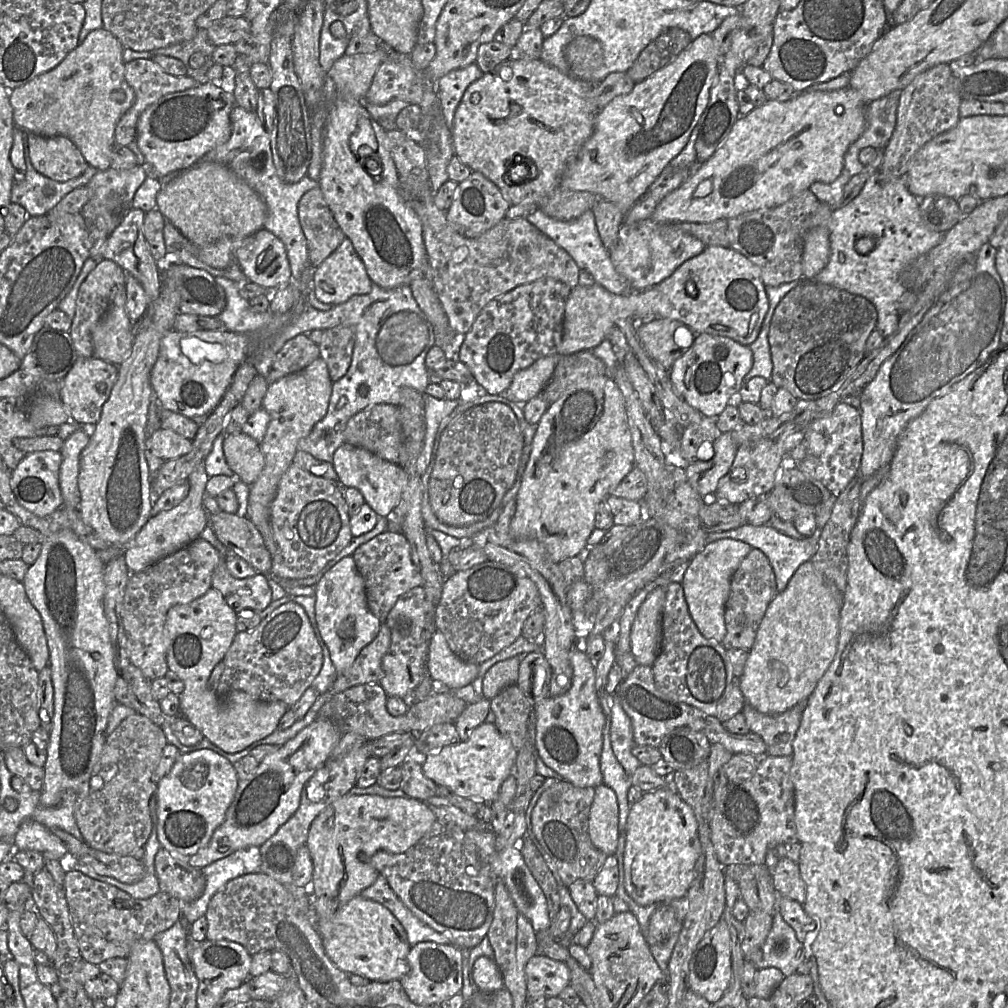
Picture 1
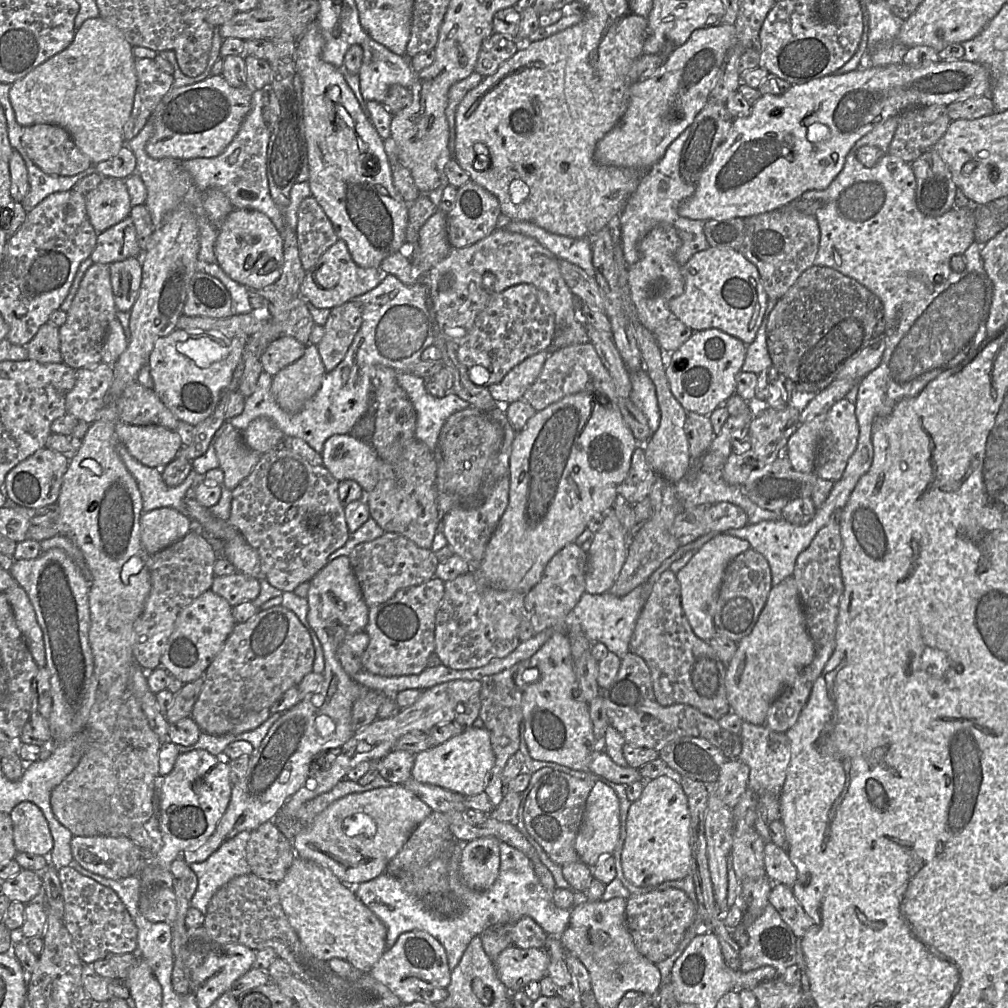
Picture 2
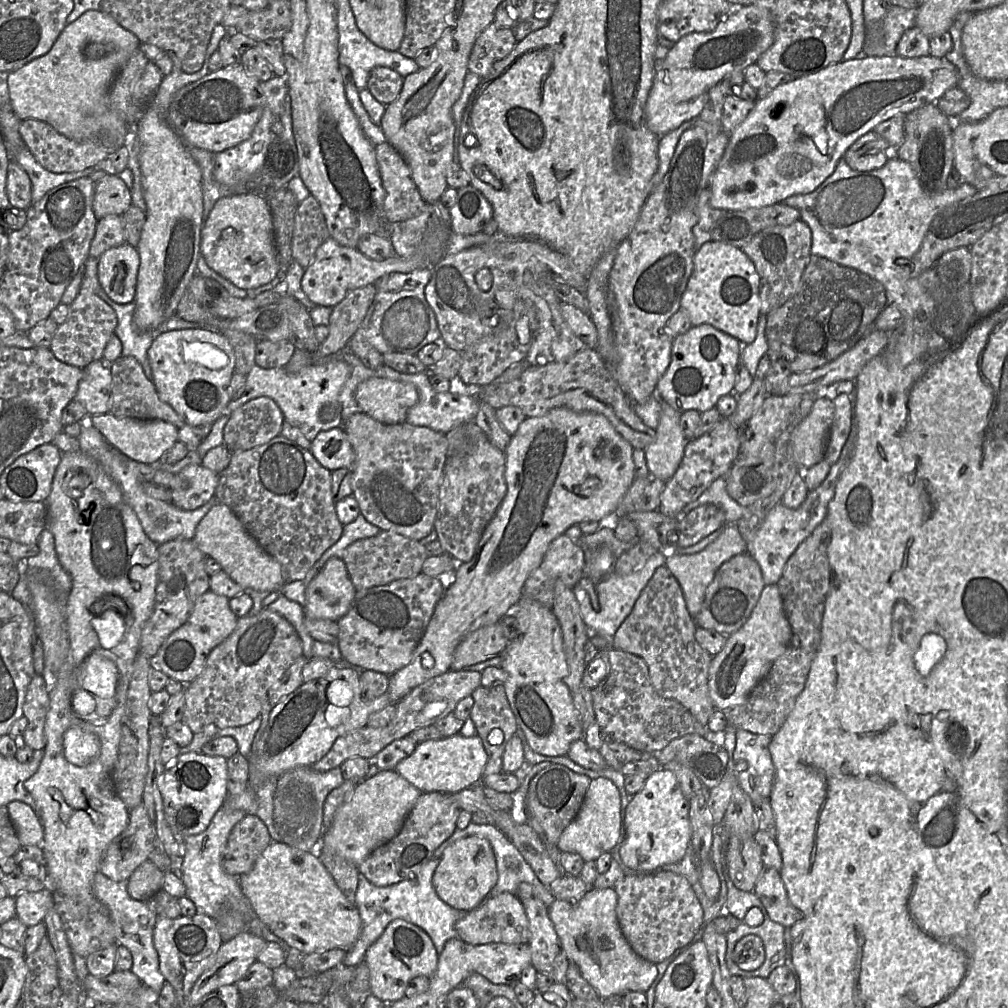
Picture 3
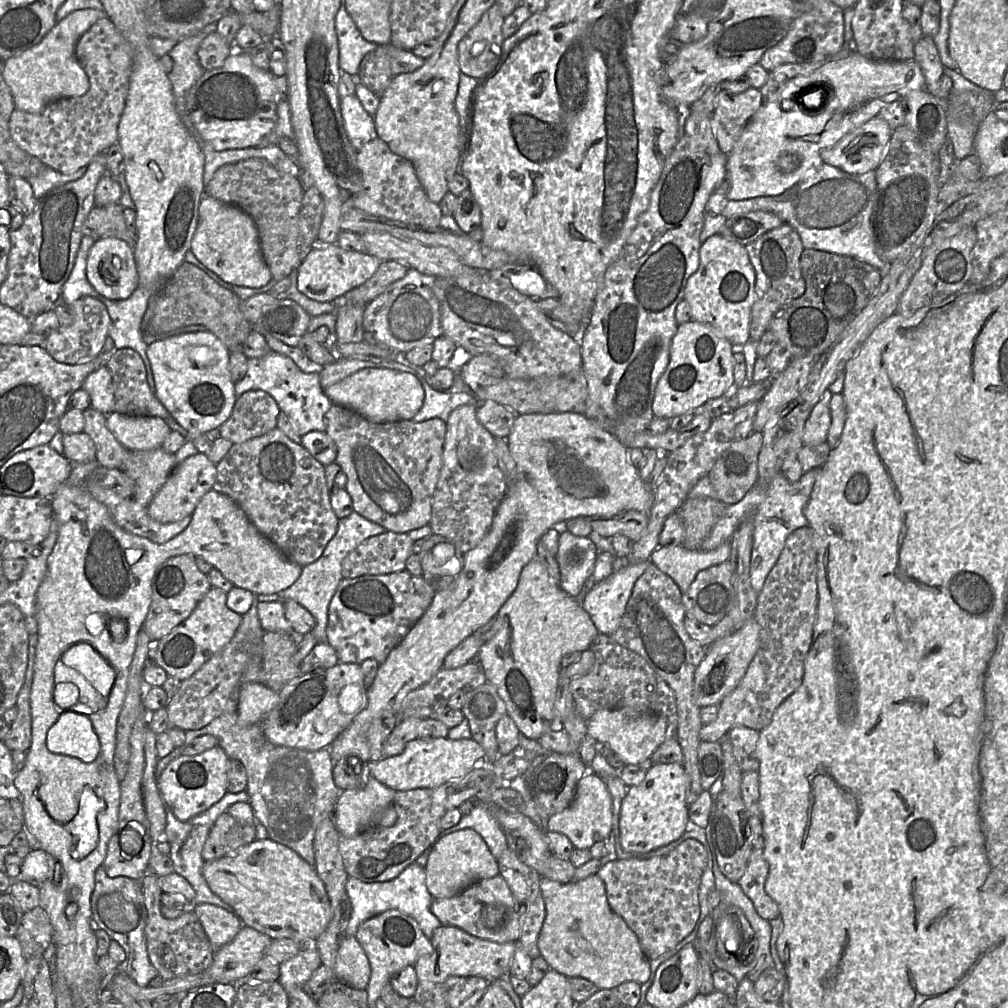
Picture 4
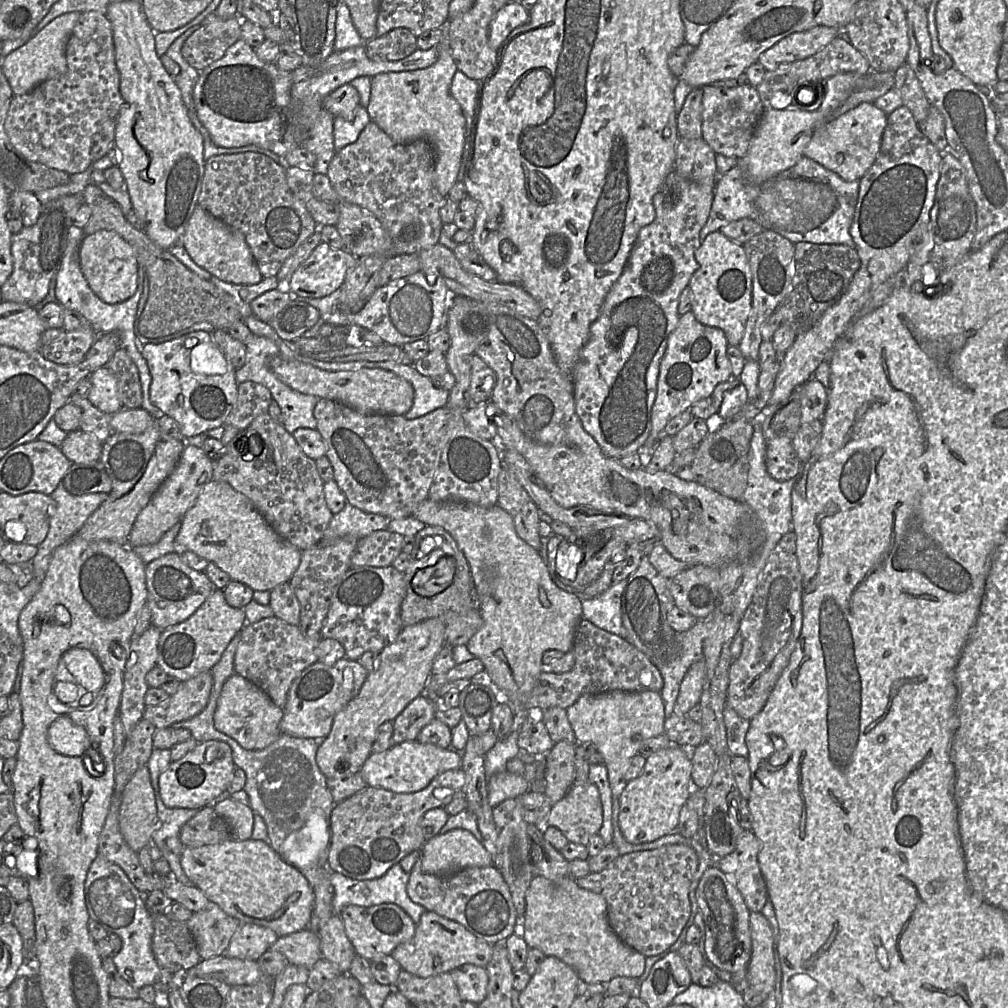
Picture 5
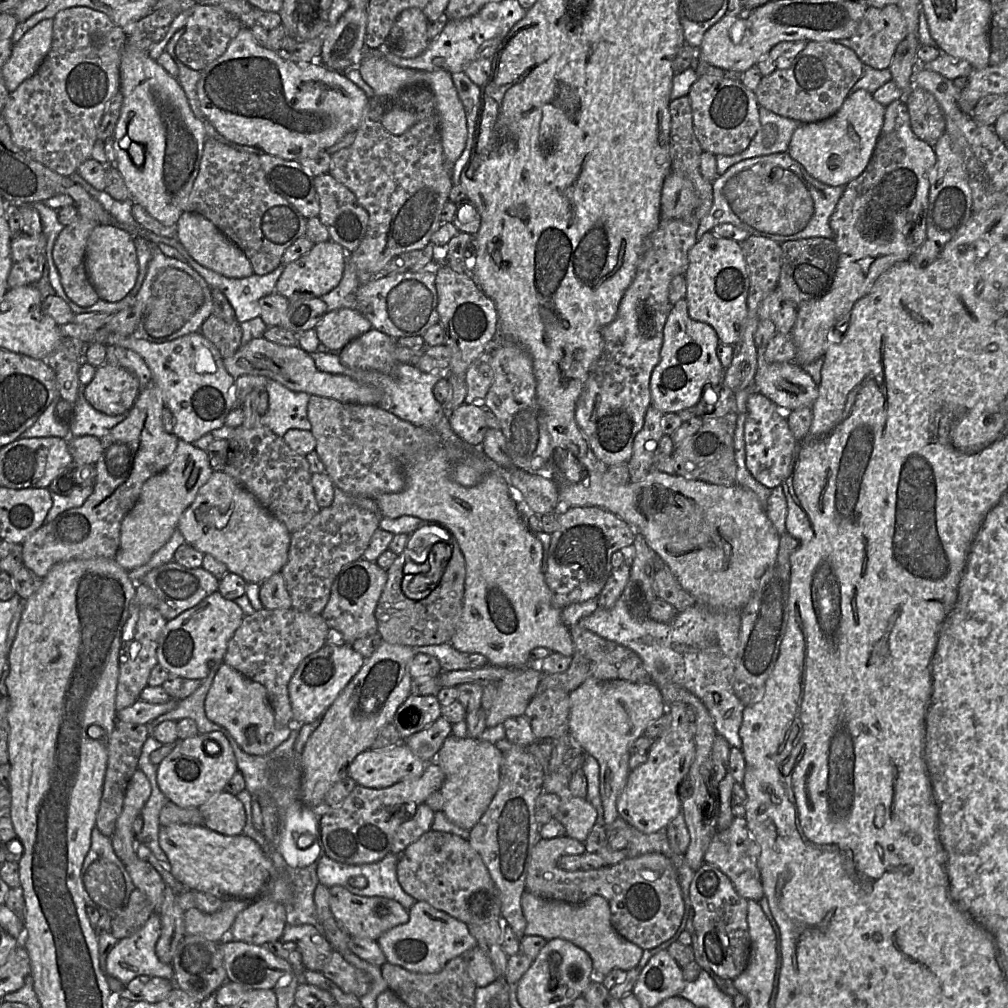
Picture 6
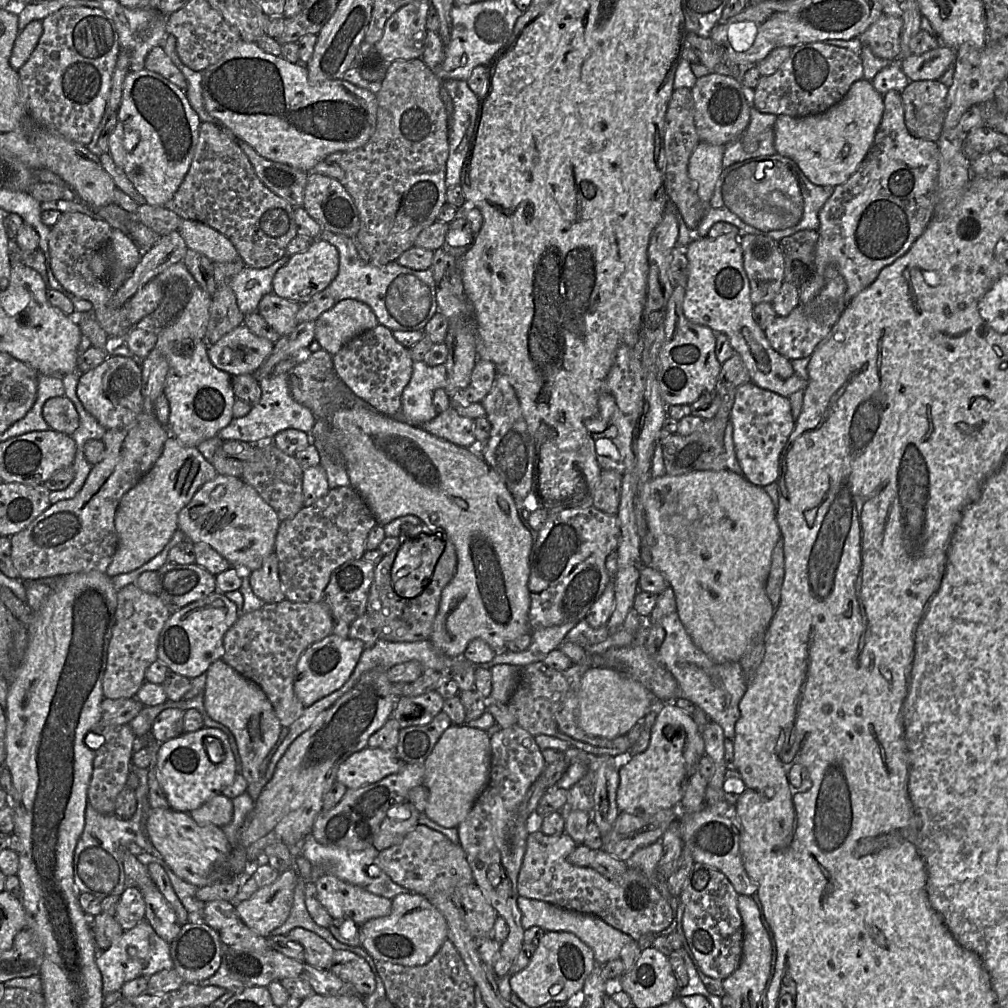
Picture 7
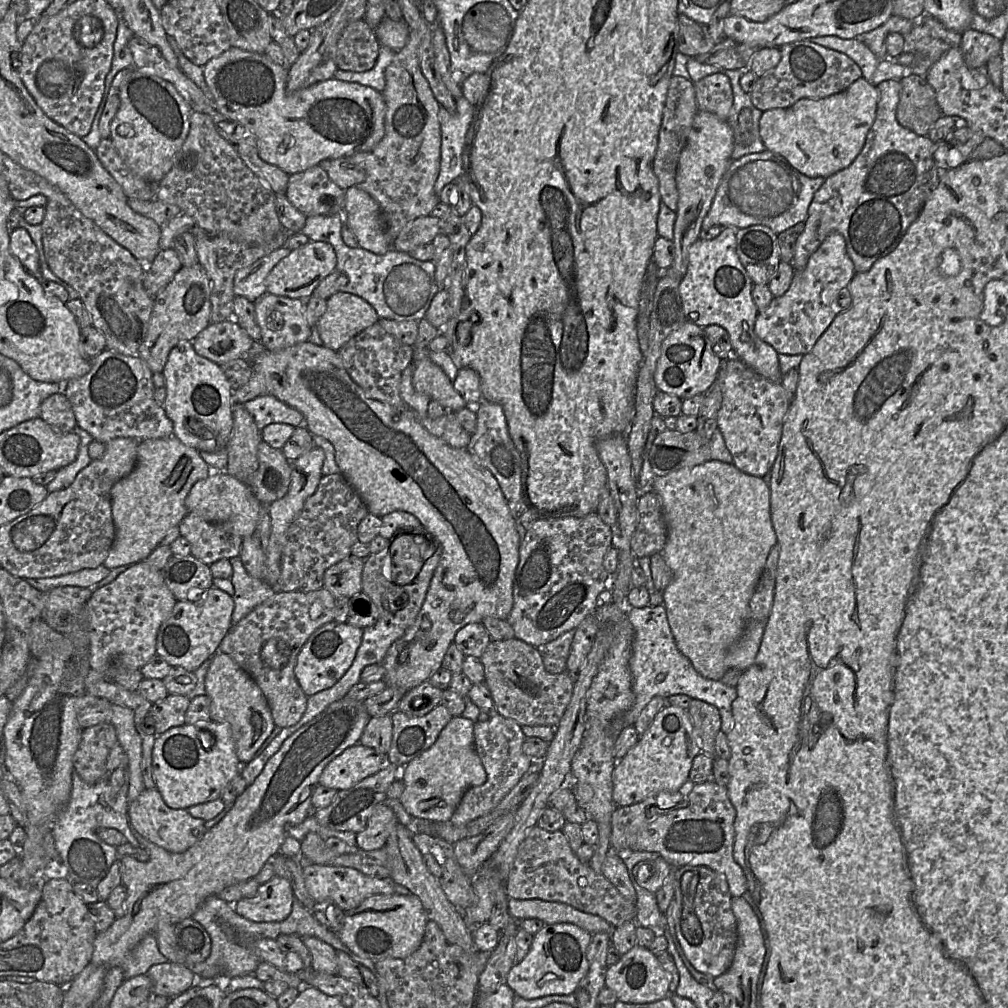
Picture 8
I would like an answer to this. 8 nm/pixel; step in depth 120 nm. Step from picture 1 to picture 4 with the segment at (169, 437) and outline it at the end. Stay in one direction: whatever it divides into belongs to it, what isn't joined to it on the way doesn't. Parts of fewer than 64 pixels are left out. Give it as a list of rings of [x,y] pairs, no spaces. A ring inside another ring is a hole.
[[[114,411],[106,415],[106,426],[117,441],[129,451],[159,448],[171,431],[160,417],[131,416]]]

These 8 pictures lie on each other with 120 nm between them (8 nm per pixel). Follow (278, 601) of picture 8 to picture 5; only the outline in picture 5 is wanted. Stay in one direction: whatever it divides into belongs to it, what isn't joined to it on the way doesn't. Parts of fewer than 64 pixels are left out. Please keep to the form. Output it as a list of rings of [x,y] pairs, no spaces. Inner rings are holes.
[[[276,616],[255,623],[246,623],[240,630],[235,652],[235,672],[262,689],[280,708],[284,708],[290,685],[311,664],[318,661],[316,649],[322,639],[305,637],[299,626],[291,625]]]

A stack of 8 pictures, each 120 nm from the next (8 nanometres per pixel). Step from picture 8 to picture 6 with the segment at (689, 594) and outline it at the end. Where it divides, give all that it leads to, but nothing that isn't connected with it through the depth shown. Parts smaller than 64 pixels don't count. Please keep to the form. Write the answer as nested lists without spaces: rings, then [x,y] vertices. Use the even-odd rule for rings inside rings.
[[[590,449],[583,458],[586,477],[580,482],[566,480],[561,473],[548,472],[557,485],[557,509],[597,506],[617,515],[637,533],[642,534],[649,547],[664,562],[682,588],[700,605],[714,610],[743,610],[754,593],[767,582],[775,568],[780,535],[767,516],[757,495],[740,485],[730,487],[690,480],[653,468],[646,477],[624,485],[603,483],[606,466]]]

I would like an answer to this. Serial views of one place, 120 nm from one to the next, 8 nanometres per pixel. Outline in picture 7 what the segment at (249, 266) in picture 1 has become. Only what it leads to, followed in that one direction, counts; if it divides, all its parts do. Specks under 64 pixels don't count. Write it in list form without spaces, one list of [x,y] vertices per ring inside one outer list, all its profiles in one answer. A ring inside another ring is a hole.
[[[181,219],[178,231],[187,249],[194,250],[213,263],[240,260],[233,244],[223,234],[198,221]]]

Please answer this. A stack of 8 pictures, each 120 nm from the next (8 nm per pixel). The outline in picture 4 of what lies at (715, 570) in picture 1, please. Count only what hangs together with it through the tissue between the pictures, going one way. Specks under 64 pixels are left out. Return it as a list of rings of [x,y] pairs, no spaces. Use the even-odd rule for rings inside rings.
[[[731,541],[711,551],[689,550],[675,545],[660,546],[651,554],[650,561],[671,577],[684,593],[700,571],[726,562],[731,549]]]

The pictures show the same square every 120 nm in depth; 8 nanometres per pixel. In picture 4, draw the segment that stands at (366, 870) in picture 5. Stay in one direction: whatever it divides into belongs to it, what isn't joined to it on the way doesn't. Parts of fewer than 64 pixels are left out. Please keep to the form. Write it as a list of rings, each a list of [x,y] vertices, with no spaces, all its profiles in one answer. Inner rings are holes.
[[[473,768],[464,777],[435,788],[396,791],[392,806],[398,818],[393,826],[373,826],[354,837],[340,837],[339,851],[348,875],[366,883],[396,878],[440,838],[440,821],[444,814],[450,809],[458,808],[464,801],[474,800],[480,792],[488,791],[493,781],[491,769]]]

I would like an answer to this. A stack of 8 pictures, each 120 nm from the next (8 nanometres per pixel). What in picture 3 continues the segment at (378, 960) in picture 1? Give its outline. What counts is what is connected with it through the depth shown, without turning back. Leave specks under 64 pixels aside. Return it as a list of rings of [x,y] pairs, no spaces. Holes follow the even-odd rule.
[[[273,841],[258,857],[252,870],[239,876],[239,883],[260,920],[286,946],[297,949],[303,954],[321,953],[333,949],[348,951],[360,936],[362,921],[357,906],[346,898],[315,852],[303,851]]]

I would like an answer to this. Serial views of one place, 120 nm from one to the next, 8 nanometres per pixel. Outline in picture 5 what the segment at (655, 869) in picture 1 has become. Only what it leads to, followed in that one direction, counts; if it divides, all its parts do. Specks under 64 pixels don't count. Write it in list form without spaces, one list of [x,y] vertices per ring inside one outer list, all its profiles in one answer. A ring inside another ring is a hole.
[[[672,744],[651,754],[641,774],[625,783],[619,797],[619,827],[625,840],[632,844],[641,844],[676,832],[680,810],[691,793],[691,752]]]

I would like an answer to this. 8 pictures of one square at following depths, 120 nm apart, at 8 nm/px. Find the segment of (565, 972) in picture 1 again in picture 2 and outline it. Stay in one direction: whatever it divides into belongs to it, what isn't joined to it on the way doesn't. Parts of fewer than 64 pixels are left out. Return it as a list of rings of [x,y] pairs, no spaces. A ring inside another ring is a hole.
[[[511,946],[494,960],[499,979],[511,993],[524,990],[531,981],[547,976],[550,956],[546,949]]]

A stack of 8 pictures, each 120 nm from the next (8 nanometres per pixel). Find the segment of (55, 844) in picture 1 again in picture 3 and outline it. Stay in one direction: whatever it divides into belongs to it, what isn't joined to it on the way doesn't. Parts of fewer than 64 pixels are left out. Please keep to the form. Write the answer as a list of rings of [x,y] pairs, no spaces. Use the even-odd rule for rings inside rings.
[[[21,801],[10,802],[7,809],[20,844],[41,848],[44,830],[35,810]]]

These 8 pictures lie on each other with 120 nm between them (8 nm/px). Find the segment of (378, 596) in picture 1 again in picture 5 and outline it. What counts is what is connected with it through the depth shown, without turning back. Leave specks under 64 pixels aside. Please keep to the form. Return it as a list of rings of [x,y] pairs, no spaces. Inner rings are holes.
[[[381,530],[357,542],[351,557],[351,567],[388,567],[402,552],[404,536]]]

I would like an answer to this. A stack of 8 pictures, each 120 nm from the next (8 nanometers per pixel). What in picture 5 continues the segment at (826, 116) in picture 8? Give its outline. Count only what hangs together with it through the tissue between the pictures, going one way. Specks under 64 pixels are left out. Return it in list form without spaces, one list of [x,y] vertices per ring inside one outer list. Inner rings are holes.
[[[862,102],[818,128],[804,150],[804,156],[836,173],[845,181],[859,180],[875,162],[887,125],[887,114],[874,103]]]

